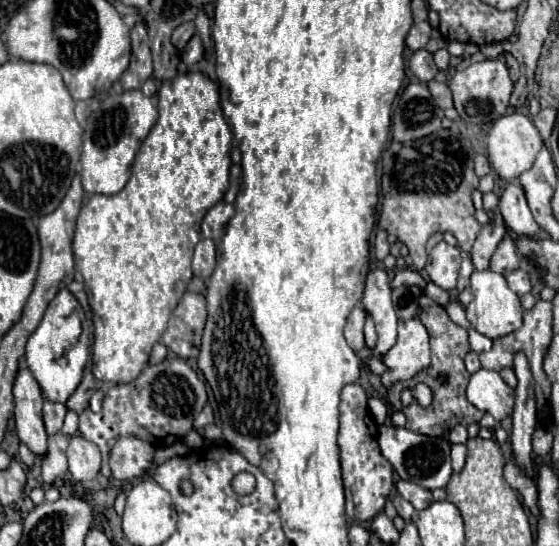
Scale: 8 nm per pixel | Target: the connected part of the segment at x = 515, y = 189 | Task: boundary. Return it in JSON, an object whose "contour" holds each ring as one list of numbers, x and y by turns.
{"contour":[[511,182,505,188,505,192,499,200,499,208,501,208,501,214,503,214,505,226,511,228,513,232,527,234,527,236,533,236,533,234,539,232,539,224,533,220,533,214,527,206,525,192,523,192,521,184]]}

